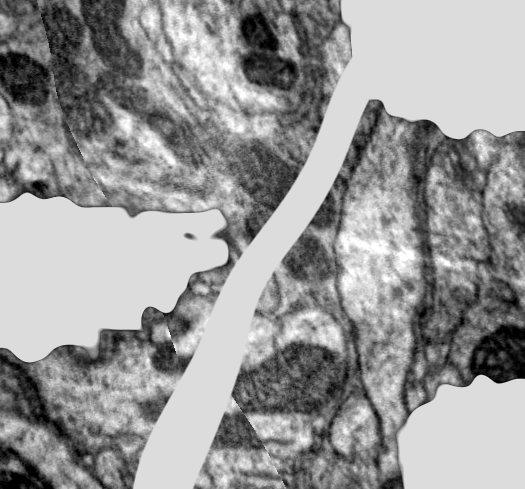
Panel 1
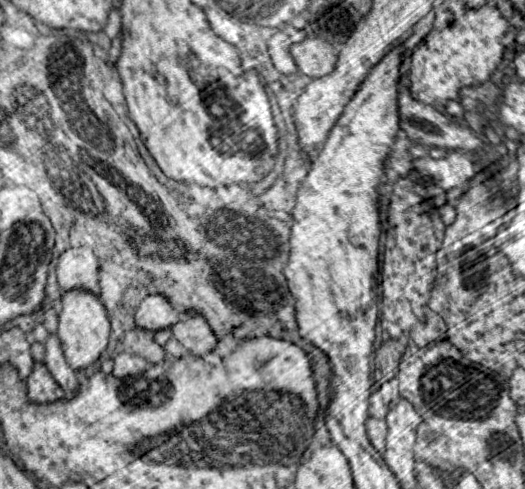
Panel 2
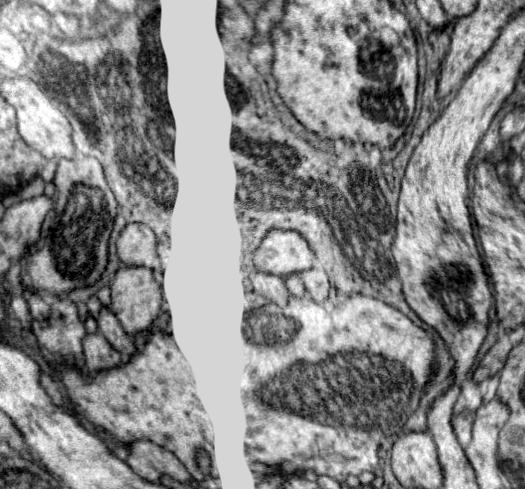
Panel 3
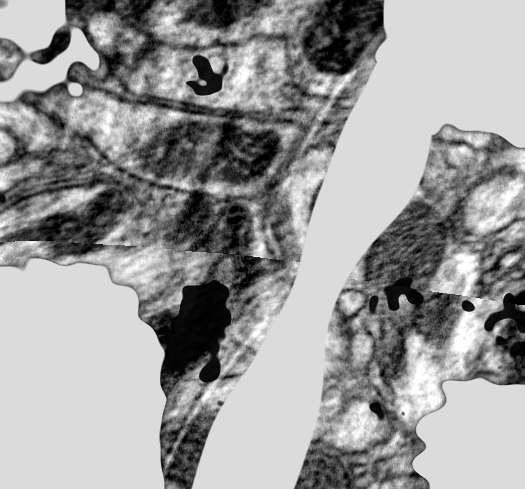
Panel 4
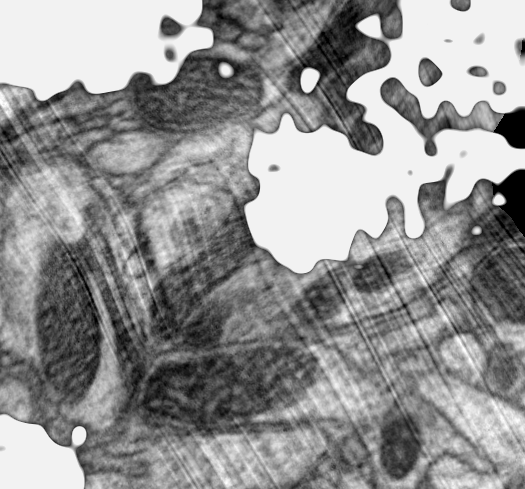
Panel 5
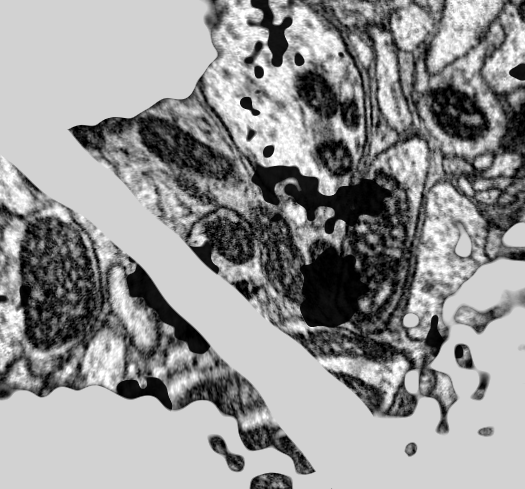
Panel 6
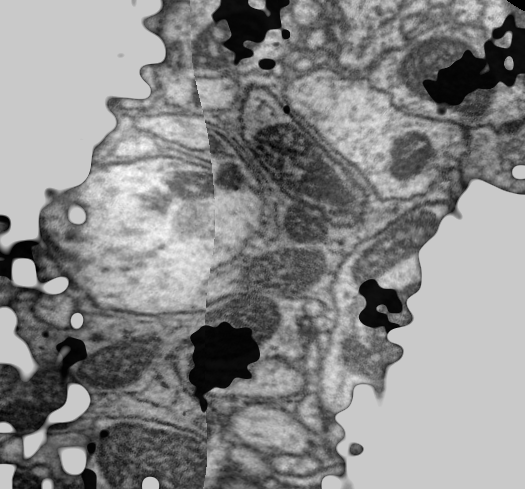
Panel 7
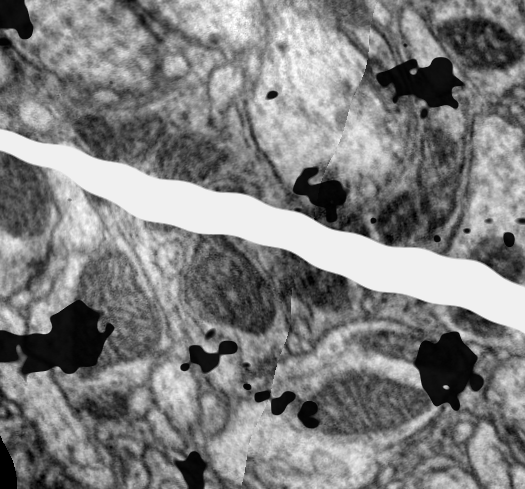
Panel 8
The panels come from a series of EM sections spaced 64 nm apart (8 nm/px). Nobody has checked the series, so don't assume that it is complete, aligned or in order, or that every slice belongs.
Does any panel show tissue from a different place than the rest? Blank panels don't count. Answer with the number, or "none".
none

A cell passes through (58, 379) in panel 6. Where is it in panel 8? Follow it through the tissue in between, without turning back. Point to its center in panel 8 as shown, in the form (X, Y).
(137, 406)

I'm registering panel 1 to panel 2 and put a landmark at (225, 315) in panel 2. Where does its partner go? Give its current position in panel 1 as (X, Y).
(282, 279)

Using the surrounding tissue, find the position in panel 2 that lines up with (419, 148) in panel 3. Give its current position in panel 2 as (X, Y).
(305, 179)

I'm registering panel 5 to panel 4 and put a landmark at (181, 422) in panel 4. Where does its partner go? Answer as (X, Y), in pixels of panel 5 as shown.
(240, 114)

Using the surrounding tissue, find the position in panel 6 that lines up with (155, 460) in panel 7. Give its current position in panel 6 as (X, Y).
(69, 288)

